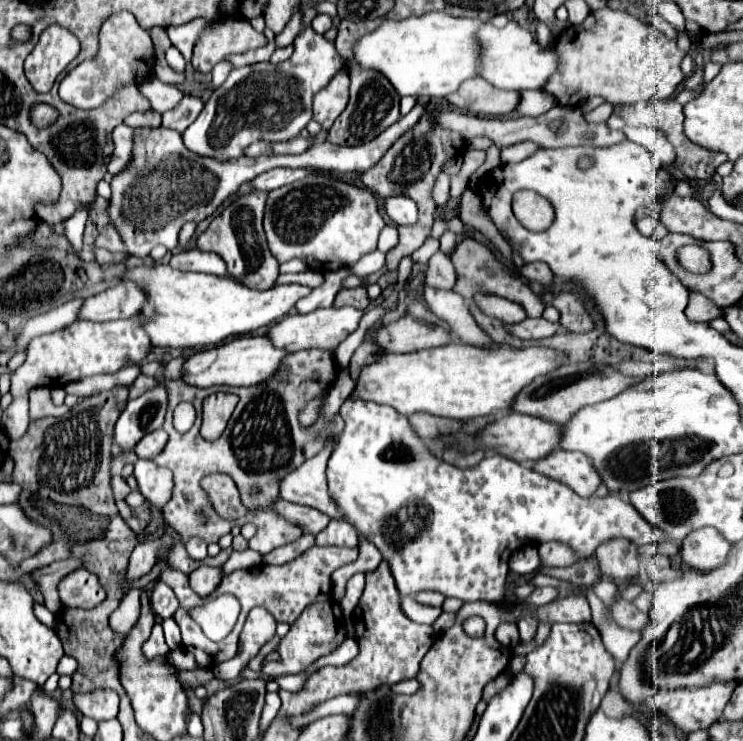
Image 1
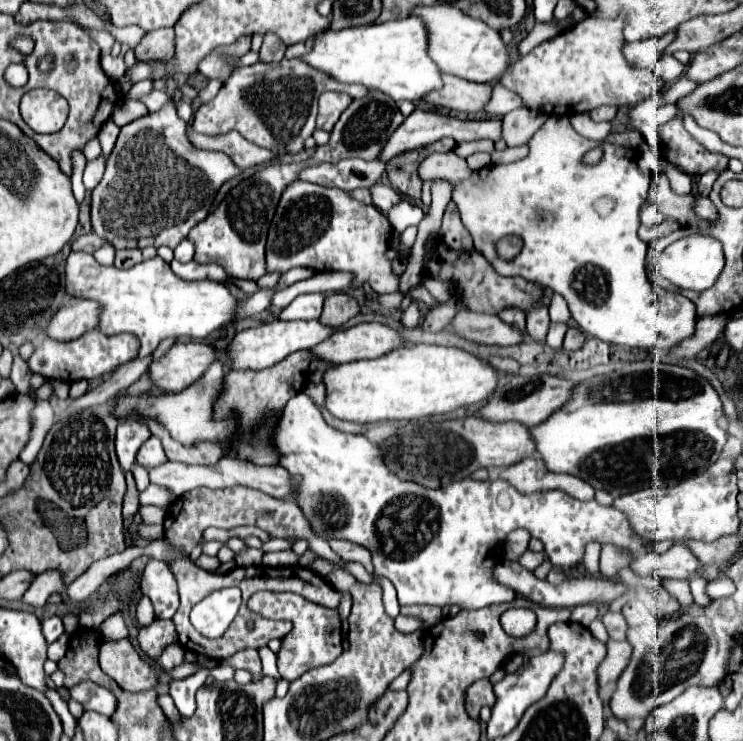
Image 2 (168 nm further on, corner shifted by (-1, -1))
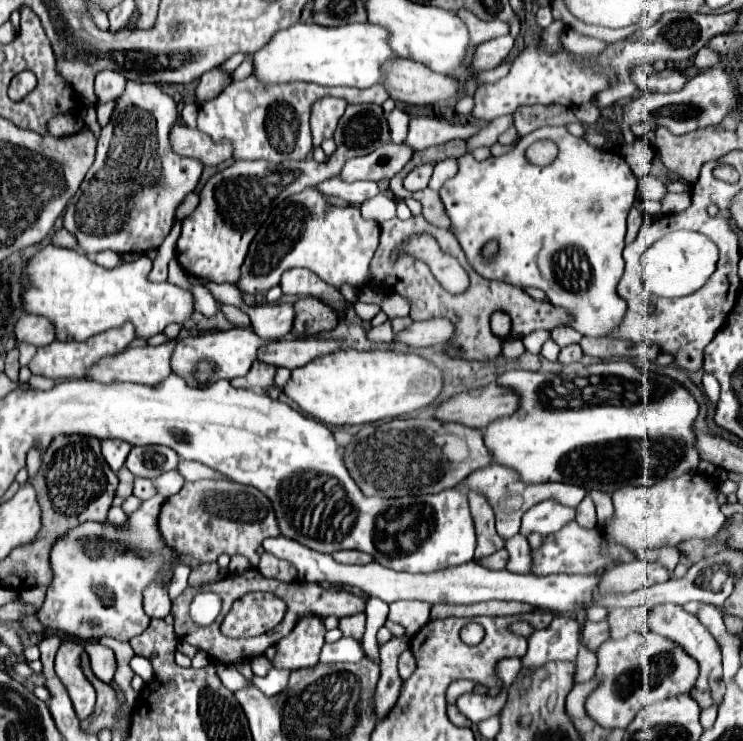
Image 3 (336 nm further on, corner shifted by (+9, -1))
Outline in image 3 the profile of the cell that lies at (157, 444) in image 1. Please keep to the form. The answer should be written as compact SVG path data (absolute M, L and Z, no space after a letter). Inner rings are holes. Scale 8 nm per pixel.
M136 446L126 458L126 468L140 478L158 478L160 474L174 470L180 458L166 446Z

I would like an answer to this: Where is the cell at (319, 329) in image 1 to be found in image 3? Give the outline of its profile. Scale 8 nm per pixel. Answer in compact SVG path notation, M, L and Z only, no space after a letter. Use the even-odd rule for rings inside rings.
M232 328L232 330L222 330L222 332L204 332L198 336L188 336L184 340L178 340L178 344L174 346L170 368L172 368L172 374L178 374L186 382L190 382L190 376L198 360L212 360L216 364L216 380L232 380L250 370L252 362L256 360L258 346L268 344L268 342L276 342L276 340L258 338L250 328Z

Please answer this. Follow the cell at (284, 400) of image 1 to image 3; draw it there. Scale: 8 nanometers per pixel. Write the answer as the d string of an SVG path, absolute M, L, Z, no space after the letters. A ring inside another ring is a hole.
M254 362L246 376L232 380L232 386L248 388L248 390L258 390L258 388L266 390L268 386L274 384L274 372L276 372L276 366L264 364L264 362Z

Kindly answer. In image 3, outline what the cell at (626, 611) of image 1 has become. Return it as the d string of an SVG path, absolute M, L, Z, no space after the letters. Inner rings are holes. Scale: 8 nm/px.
M602 620L602 622L586 622L584 624L584 628L582 628L582 644L588 650L596 650L606 638L610 638L606 620Z

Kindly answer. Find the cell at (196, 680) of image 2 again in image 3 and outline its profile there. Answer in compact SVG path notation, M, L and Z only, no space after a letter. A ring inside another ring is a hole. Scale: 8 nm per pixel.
M134 656L134 658L130 660L130 668L132 668L134 674L138 674L144 682L150 682L150 680L152 680L152 664L150 664L146 658Z

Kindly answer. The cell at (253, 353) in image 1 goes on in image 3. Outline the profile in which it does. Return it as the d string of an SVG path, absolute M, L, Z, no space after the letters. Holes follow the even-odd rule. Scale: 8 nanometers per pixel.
M172 340L162 346L126 348L124 352L102 356L86 370L84 378L100 384L136 382L154 386L170 376L170 354L174 344L176 342Z

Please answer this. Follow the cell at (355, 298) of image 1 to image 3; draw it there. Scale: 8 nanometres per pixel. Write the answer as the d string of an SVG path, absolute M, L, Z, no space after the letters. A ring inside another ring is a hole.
M298 298L294 302L294 326L292 334L296 338L316 336L320 332L330 332L338 324L334 310L318 302L318 298Z

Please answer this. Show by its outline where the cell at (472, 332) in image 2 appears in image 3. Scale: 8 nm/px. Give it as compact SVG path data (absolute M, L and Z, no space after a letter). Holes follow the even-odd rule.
M432 318L424 322L412 322L412 326L408 326L406 330L394 336L394 342L402 342L410 348L436 346L436 344L446 344L452 334L454 334L454 328L450 322L442 318Z

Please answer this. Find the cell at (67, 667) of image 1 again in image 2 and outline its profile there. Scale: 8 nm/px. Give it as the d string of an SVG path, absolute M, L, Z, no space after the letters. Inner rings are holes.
M66 636L58 638L56 642L52 642L52 644L48 646L48 658L54 660L54 662L62 660L64 654L66 654L66 646L68 646L68 638L66 638Z

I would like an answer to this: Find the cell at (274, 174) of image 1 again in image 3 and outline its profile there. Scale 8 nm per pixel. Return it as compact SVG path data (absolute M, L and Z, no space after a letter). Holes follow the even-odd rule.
M382 144L378 150L352 158L346 162L344 170L340 172L342 180L390 180L396 176L408 160L414 156L414 150L408 144Z

